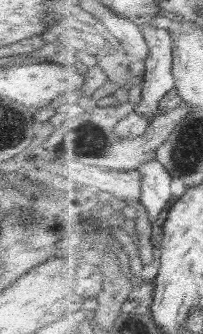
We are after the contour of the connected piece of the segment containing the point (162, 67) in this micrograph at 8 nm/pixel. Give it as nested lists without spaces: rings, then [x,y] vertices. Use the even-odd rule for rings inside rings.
[[[144,25],[143,34],[150,44],[147,58],[143,99],[137,104],[136,112],[149,117],[151,122],[161,113],[161,101],[176,88],[174,75],[175,39],[171,30]]]

